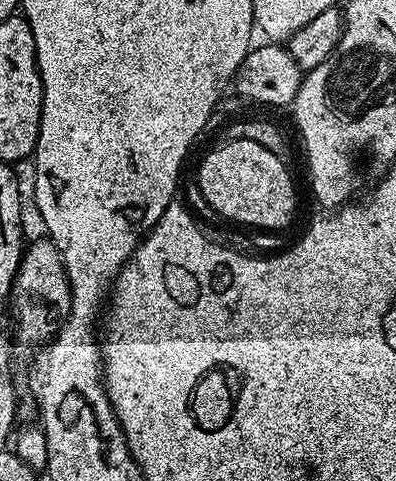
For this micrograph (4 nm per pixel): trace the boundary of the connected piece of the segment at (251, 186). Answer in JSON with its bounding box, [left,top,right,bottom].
[198,141,294,229]

